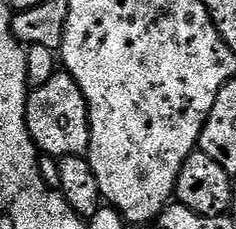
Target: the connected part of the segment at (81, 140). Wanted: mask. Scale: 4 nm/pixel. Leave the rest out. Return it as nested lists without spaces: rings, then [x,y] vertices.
[[[57,73],[54,77],[50,77],[50,81],[46,81],[46,85],[31,88],[28,92],[28,104],[24,116],[30,137],[36,143],[37,151],[50,155],[57,161],[71,155],[87,156],[90,145],[88,106],[86,105],[86,97],[82,97],[82,89],[78,89],[74,77],[70,77],[67,73]]]

